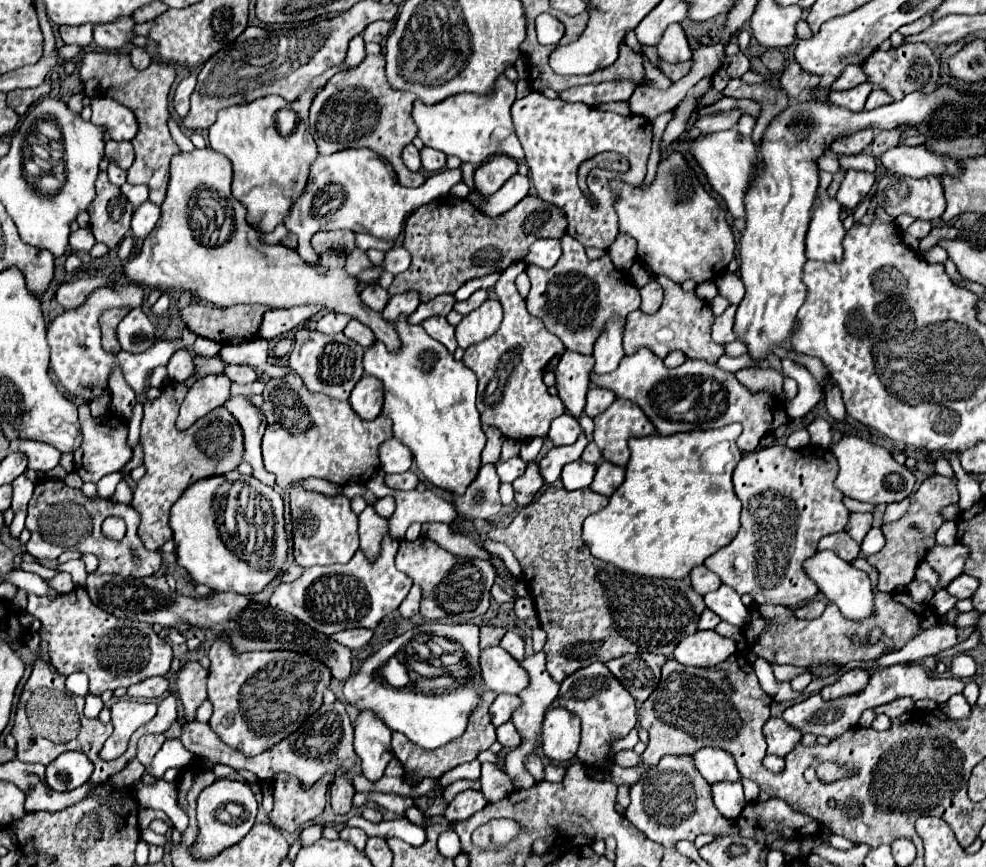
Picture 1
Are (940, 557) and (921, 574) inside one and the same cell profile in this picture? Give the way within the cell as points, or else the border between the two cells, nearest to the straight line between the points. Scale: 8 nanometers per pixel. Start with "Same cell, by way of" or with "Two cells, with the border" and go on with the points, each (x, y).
Two cells, with the border (925, 561), (932, 565), (932, 567), (936, 569), (938, 573), (940, 573), (940, 581), (942, 583)

